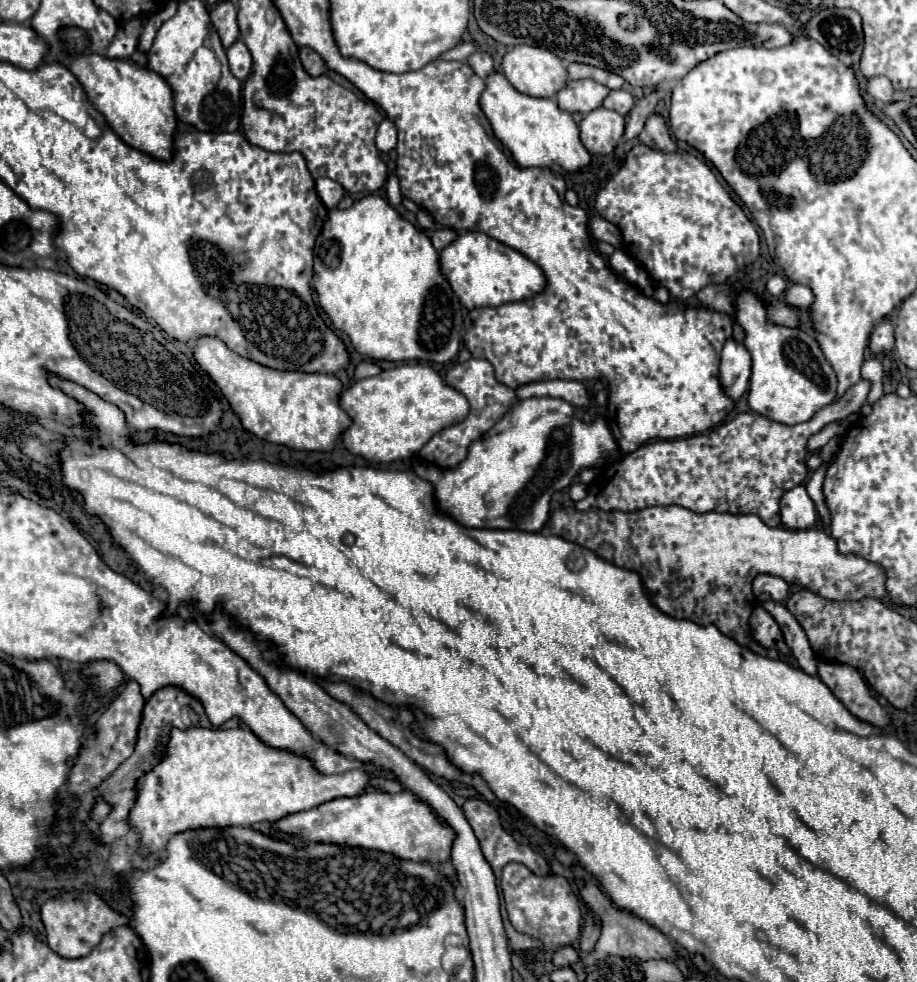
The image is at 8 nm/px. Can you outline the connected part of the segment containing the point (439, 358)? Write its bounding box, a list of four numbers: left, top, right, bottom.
[314,195,462,363]

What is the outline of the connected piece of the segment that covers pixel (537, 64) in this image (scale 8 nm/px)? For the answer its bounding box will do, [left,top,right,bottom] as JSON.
[502,47,568,97]

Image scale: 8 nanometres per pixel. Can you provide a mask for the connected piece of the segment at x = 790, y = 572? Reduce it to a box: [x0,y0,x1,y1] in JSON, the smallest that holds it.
[548,505,888,659]

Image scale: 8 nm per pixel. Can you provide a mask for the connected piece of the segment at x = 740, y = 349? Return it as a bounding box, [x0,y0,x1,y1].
[718,339,752,401]

